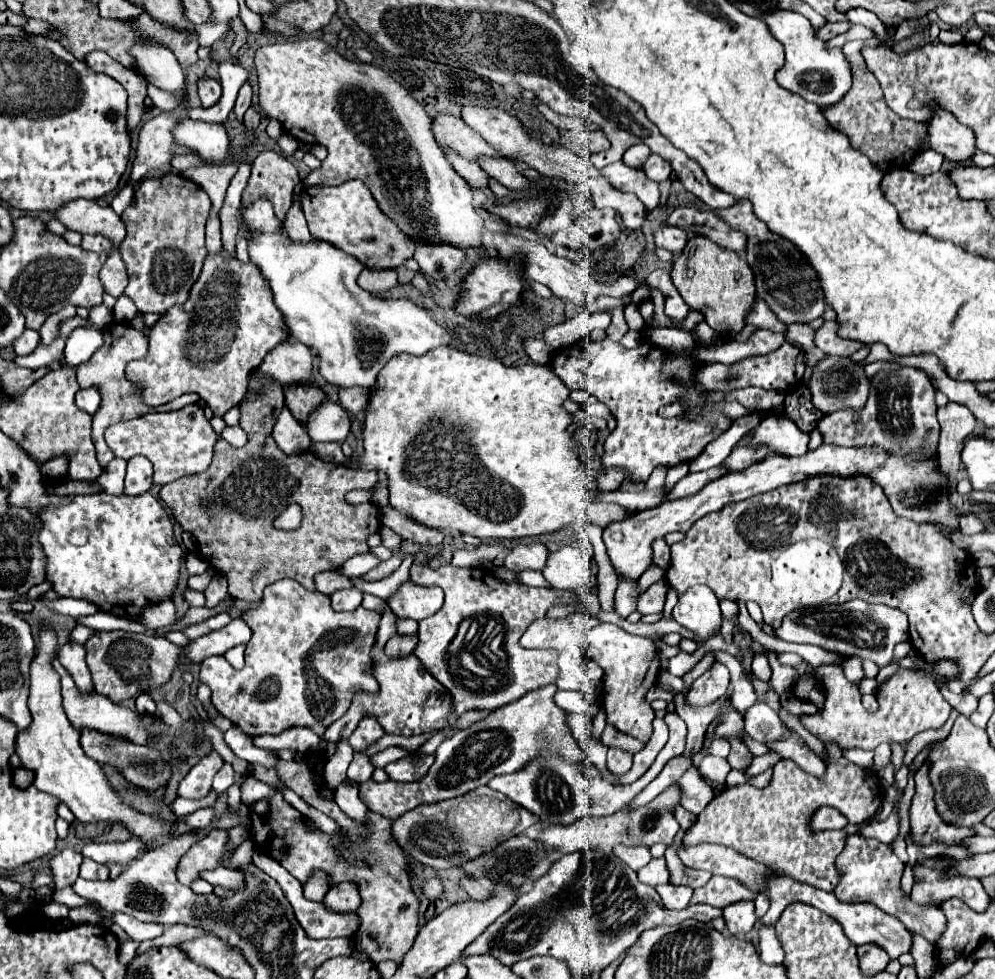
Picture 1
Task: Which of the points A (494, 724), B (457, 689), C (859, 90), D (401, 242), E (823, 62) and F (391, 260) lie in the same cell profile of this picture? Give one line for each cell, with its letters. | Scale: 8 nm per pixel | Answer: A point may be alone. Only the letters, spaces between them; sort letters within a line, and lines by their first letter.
A
B
C
D F
E

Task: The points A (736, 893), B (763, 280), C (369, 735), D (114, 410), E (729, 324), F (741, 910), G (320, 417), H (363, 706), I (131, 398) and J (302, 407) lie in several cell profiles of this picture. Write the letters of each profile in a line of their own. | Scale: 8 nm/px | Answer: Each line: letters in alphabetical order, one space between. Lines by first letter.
A
B
C
D I
E
F
G
H
J

